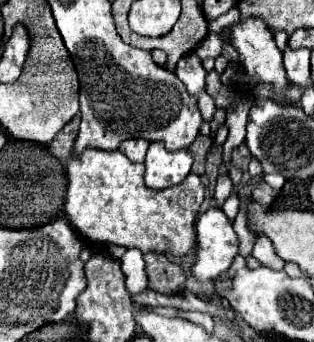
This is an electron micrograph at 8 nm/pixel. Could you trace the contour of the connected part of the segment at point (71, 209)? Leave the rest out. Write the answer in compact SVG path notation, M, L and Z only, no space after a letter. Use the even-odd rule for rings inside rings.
M86 149L80 155L70 155L66 171L66 215L90 241L116 243L128 249L136 247L142 253L160 251L174 255L184 255L196 243L194 217L204 199L204 187L196 173L190 173L184 185L152 191L144 185L142 163L128 161L120 151L102 149Z

